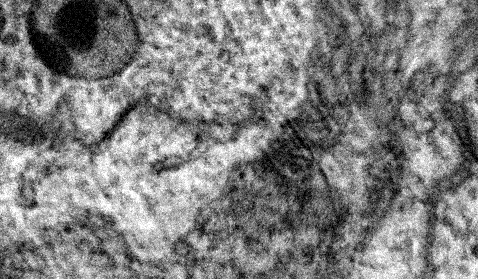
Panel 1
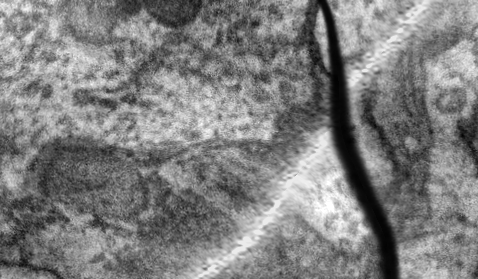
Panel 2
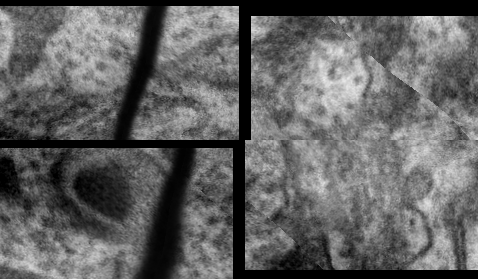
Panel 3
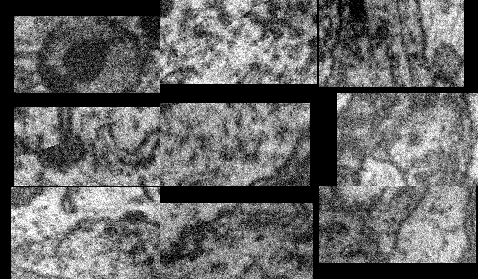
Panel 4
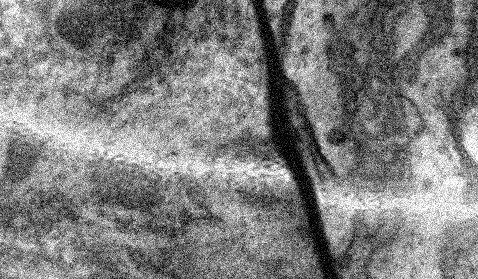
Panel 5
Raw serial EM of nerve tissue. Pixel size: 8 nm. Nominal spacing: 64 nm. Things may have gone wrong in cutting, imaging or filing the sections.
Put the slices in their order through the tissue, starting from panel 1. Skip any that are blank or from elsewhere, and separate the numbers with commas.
1, 4, 3, 5, 2

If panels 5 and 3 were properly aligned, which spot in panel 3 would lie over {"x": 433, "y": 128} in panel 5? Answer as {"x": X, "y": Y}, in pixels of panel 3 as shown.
{"x": 438, "y": 246}

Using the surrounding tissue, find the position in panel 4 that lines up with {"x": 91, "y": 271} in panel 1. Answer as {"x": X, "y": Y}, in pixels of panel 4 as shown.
{"x": 129, "y": 269}

